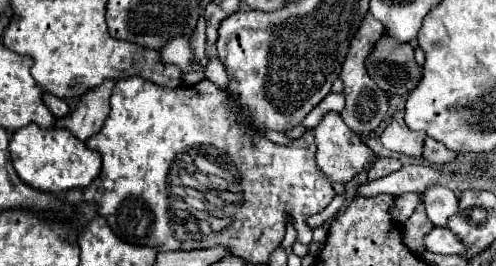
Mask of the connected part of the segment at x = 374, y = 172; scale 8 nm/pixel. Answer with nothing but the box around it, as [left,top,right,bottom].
[368,158,402,180]

